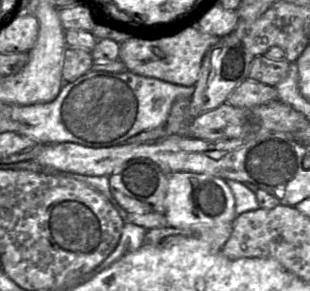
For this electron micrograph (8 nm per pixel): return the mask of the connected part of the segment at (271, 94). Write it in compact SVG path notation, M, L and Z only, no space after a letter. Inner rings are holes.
M247 78L238 85L228 98L228 103L235 107L255 107L278 100L275 87Z

